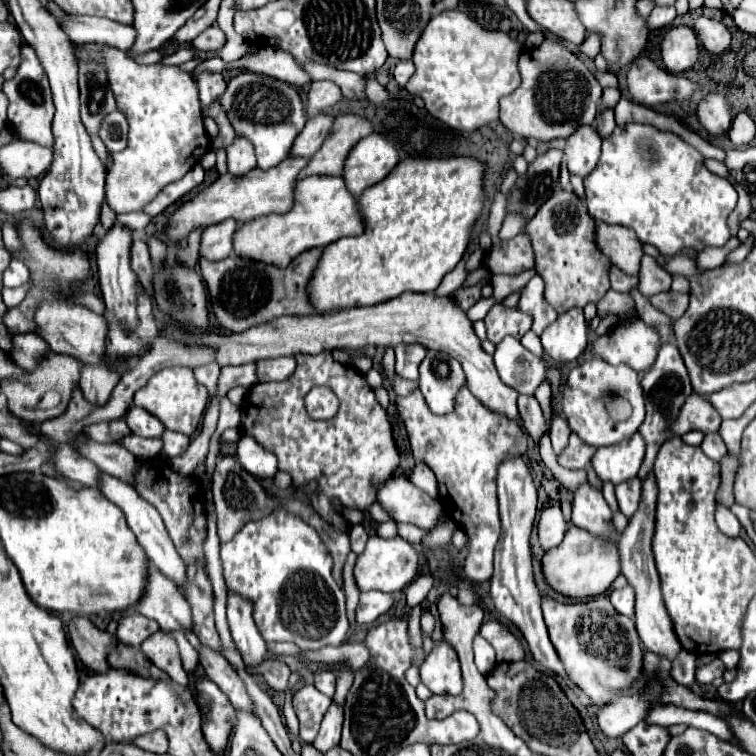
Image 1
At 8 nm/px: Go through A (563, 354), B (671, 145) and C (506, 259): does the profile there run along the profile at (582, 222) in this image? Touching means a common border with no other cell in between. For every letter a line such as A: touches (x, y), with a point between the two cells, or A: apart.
A: touches (572, 307)
B: touches (588, 211)
C: touches (531, 246)

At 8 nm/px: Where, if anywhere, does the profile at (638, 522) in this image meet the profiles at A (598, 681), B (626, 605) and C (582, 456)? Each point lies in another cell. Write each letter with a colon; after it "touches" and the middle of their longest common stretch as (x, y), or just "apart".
A: touches (638, 634)
B: touches (635, 599)
C: apart

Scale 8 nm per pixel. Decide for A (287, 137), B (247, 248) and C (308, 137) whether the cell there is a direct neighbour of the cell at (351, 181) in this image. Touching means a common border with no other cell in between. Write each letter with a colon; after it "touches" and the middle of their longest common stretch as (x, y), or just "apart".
A: apart
B: touches (348, 189)
C: apart

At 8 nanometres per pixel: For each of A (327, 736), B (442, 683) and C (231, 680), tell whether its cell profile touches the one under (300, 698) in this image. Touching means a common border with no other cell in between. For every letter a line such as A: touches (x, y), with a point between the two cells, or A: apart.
A: touches (321, 721)
B: apart
C: apart

